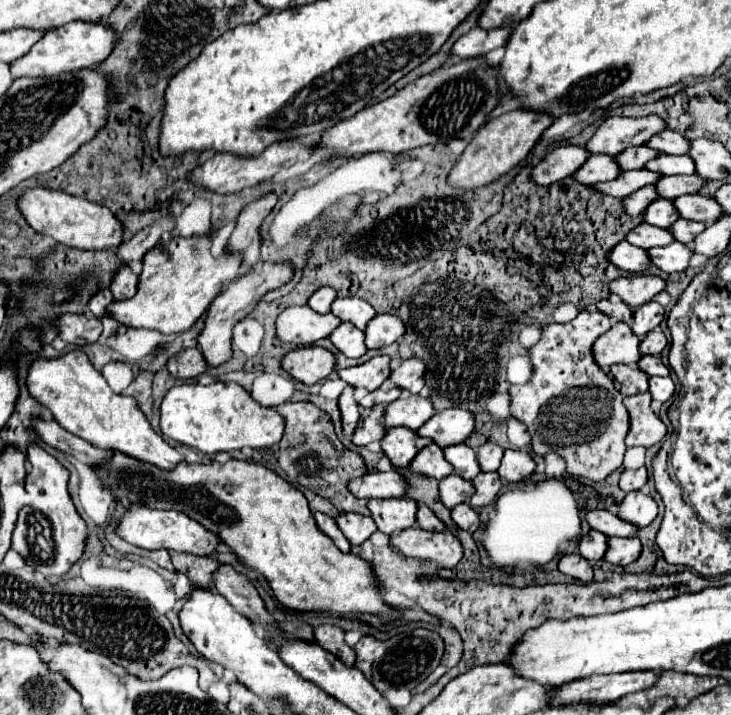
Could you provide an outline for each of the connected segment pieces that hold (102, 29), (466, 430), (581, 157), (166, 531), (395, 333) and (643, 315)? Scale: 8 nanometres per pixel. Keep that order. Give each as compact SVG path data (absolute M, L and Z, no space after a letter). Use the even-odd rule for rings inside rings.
M74 21L60 29L48 31L36 45L32 45L32 49L24 57L10 63L10 73L14 79L18 79L18 77L54 77L60 73L94 67L100 61L104 61L104 57L108 57L108 53L112 51L114 39L116 39L116 35L102 21L98 21L98 23Z
M446 409L430 417L426 425L418 429L418 435L432 437L440 447L448 447L464 443L474 431L474 425L476 417L468 409Z
M564 145L548 153L532 171L532 179L538 185L550 185L574 175L590 157L586 147L578 145Z
M148 507L128 509L120 519L118 535L136 547L174 549L174 551L194 553L194 555L214 555L218 547L222 545L222 539L216 533L210 533L208 529L204 529L204 525L200 525L198 521L192 521L184 513L158 511L158 509L148 509Z
M376 315L366 327L366 347L380 349L392 345L406 333L406 325L396 315Z
M650 301L638 309L634 309L634 333L644 339L648 331L658 327L664 319L664 307L656 301Z

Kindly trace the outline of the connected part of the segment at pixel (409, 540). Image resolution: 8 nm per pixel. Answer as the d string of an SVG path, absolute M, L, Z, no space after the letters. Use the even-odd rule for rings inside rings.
M410 527L392 535L392 545L400 549L406 557L414 559L432 559L444 569L452 569L464 557L464 547L456 535L450 531L432 533L420 527Z

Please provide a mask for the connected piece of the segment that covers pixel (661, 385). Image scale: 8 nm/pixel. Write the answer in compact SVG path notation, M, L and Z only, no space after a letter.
M650 377L650 395L654 401L668 401L674 395L674 381L670 377Z

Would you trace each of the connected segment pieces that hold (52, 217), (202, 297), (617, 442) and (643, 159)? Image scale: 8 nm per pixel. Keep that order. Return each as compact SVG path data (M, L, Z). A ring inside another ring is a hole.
M32 189L20 197L18 209L38 233L48 235L54 241L64 243L68 247L100 251L116 249L124 243L124 225L120 223L120 219L108 207L100 207L82 197L72 197L50 189Z
M210 235L176 237L168 245L166 253L162 253L160 247L154 247L144 255L136 295L132 299L112 301L112 305L108 305L108 315L120 325L156 329L162 335L188 331L220 293L220 283L224 279L234 279L238 269L240 255L224 253L218 259L210 255Z
M584 309L580 311L570 323L548 323L542 329L540 341L530 347L530 357L536 367L532 379L526 385L512 385L510 387L510 413L512 417L524 421L528 425L528 431L532 435L532 451L538 455L546 455L550 451L556 451L566 459L566 471L572 477L586 477L592 481L606 479L612 471L622 467L624 459L624 437L628 433L630 417L622 403L620 391L614 387L614 381L610 375L606 375L594 361L592 345L596 339L606 333L612 327L612 319L608 319L598 309Z
M640 145L640 147L632 147L632 149L626 149L624 153L620 153L616 157L618 165L622 171L628 171L628 169L644 169L644 165L650 161L650 159L656 159L658 155L662 155L660 151L656 153L656 149L650 149L646 145Z

